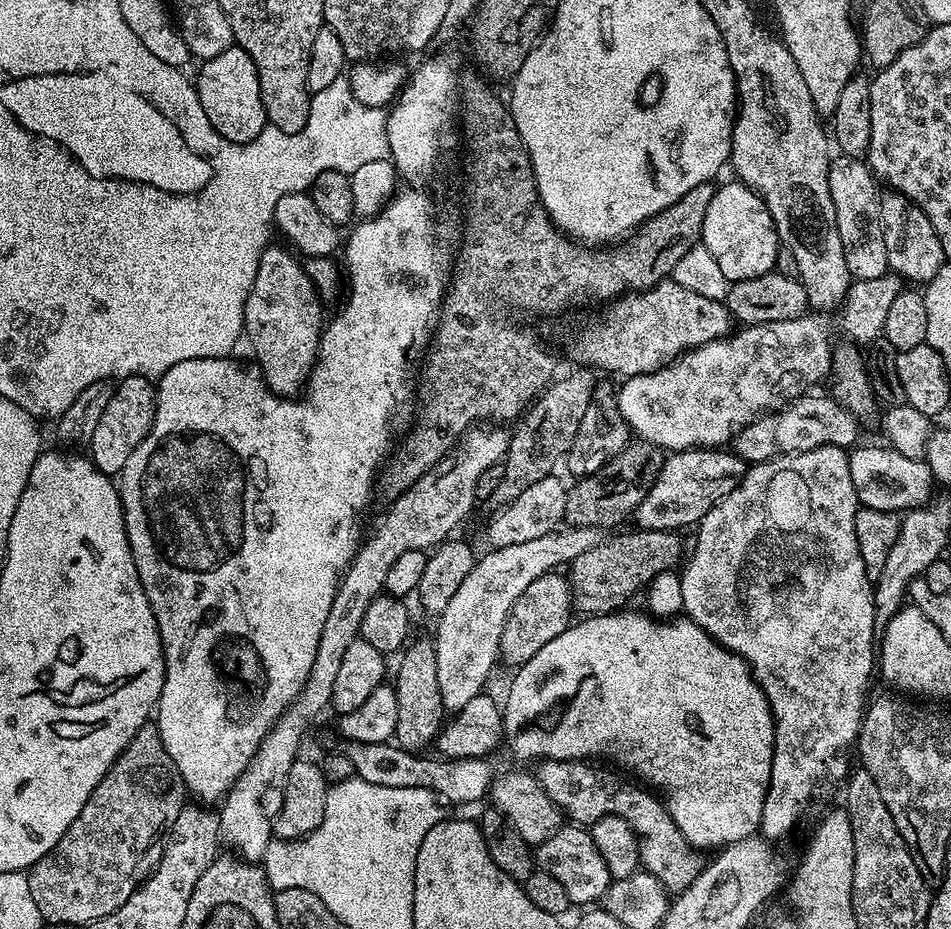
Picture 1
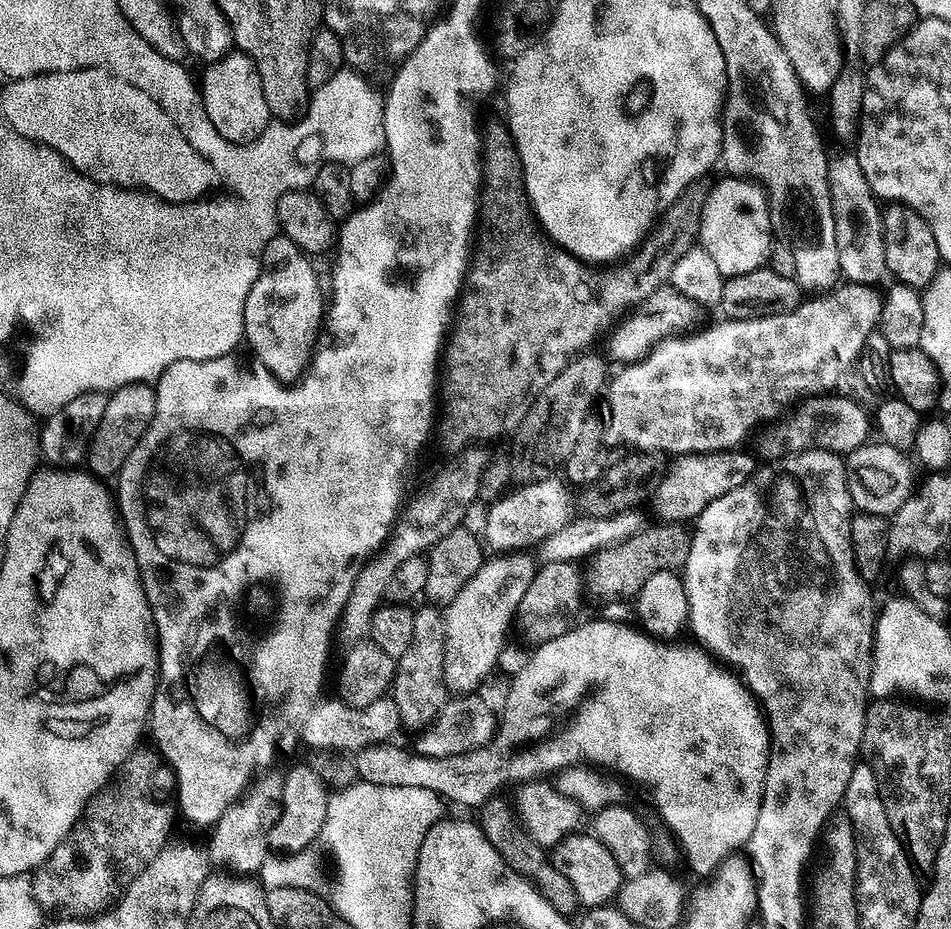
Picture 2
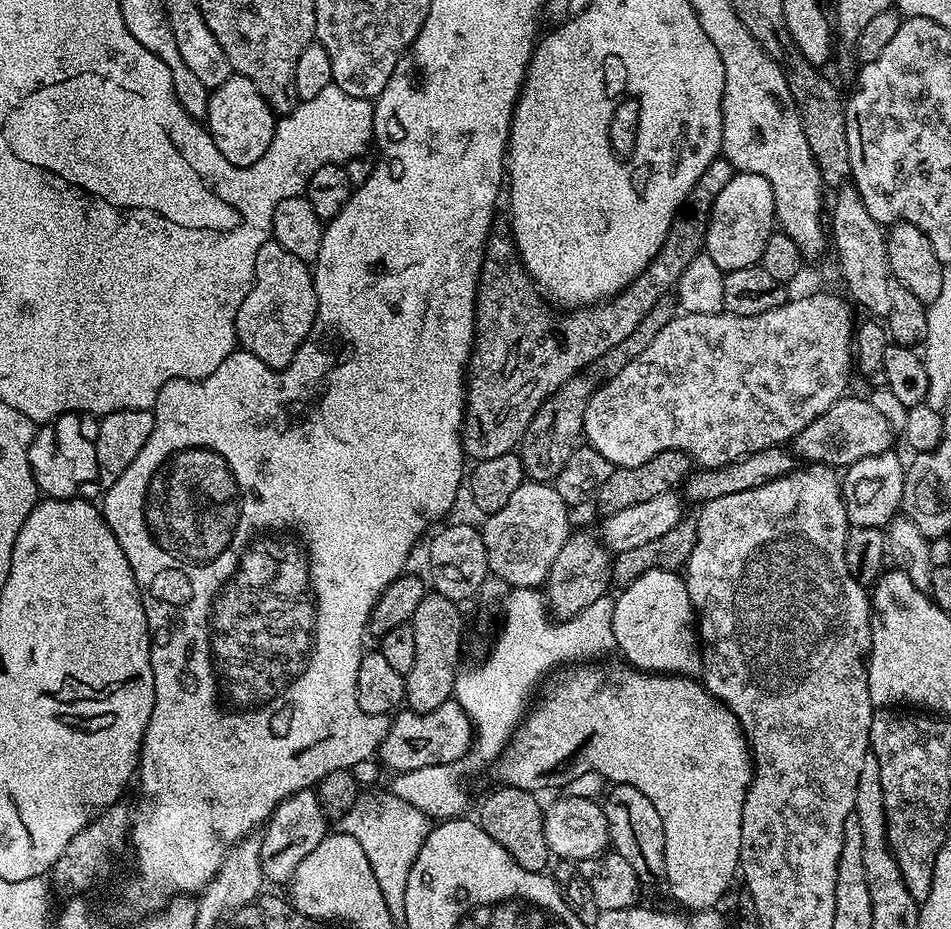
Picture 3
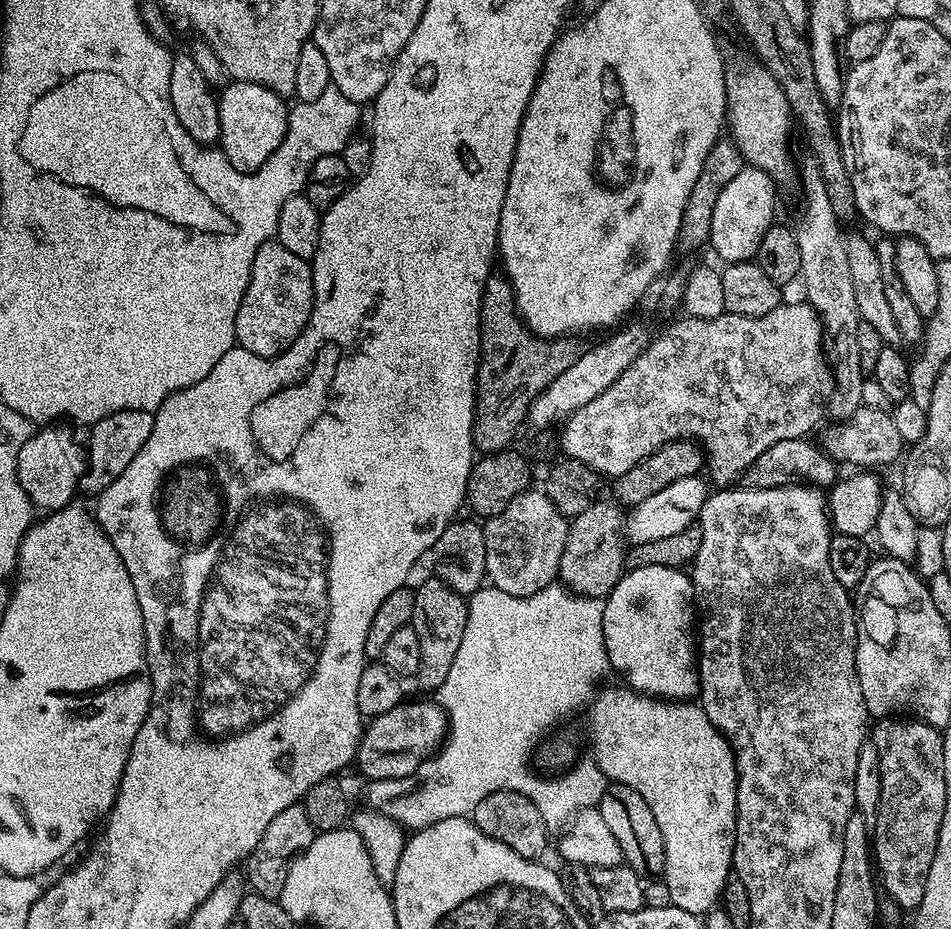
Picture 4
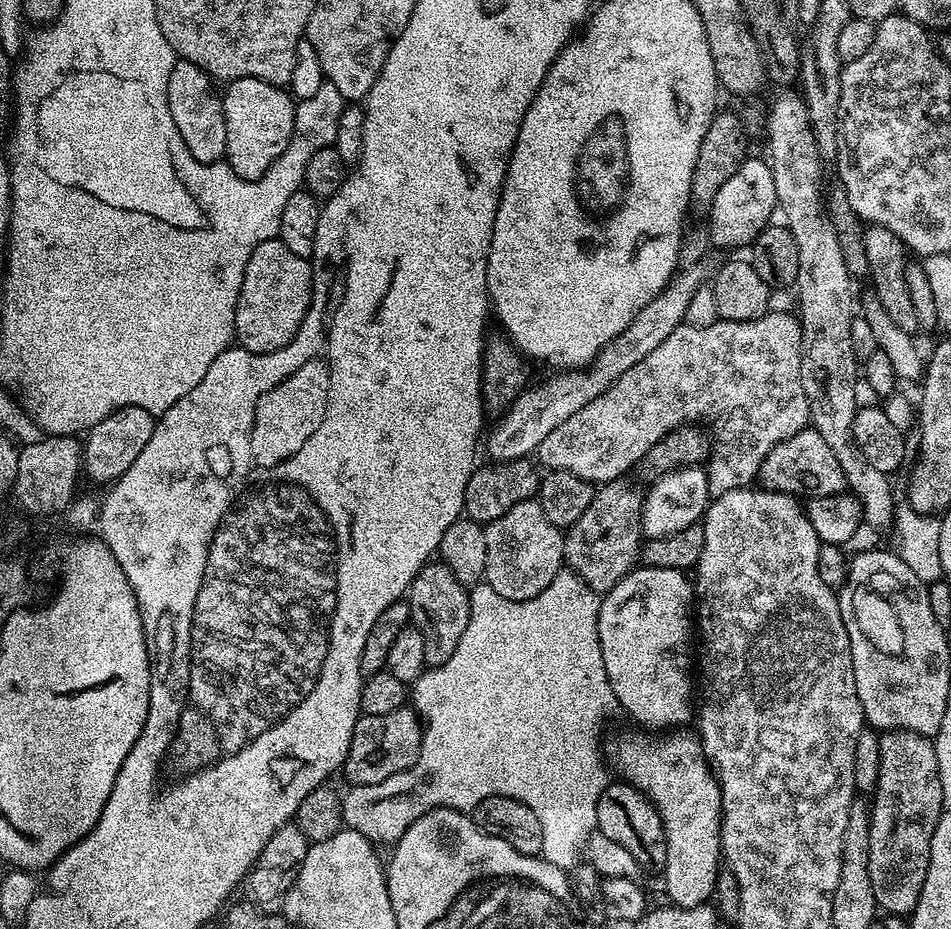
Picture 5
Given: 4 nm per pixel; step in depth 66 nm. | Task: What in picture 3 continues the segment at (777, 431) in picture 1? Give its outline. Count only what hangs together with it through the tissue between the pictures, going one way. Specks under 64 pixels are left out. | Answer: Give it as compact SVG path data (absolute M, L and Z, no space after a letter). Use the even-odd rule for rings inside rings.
M851 394L836 400L822 414L818 414L802 431L793 436L790 448L801 461L813 464L826 464L837 470L843 470L849 464L864 457L889 451L893 447L894 430L886 417L867 400Z

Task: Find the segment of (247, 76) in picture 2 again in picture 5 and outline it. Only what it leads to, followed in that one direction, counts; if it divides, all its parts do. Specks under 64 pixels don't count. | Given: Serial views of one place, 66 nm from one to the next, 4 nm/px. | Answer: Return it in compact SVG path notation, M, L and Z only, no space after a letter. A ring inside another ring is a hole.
M254 78L233 80L227 85L228 93L223 93L224 117L226 118L226 162L243 180L257 180L270 170L270 166L286 150L294 134L296 104L293 97L283 87L267 84Z

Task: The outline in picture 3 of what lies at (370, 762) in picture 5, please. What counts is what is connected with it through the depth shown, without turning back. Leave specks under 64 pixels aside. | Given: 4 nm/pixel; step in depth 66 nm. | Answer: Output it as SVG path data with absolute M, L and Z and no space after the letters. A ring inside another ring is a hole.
M455 698L442 702L442 706L429 712L403 711L397 711L391 717L388 733L378 747L378 760L385 769L393 768L393 773L399 774L422 770L435 764L453 764L459 761L460 755L461 759L469 751L474 729Z

